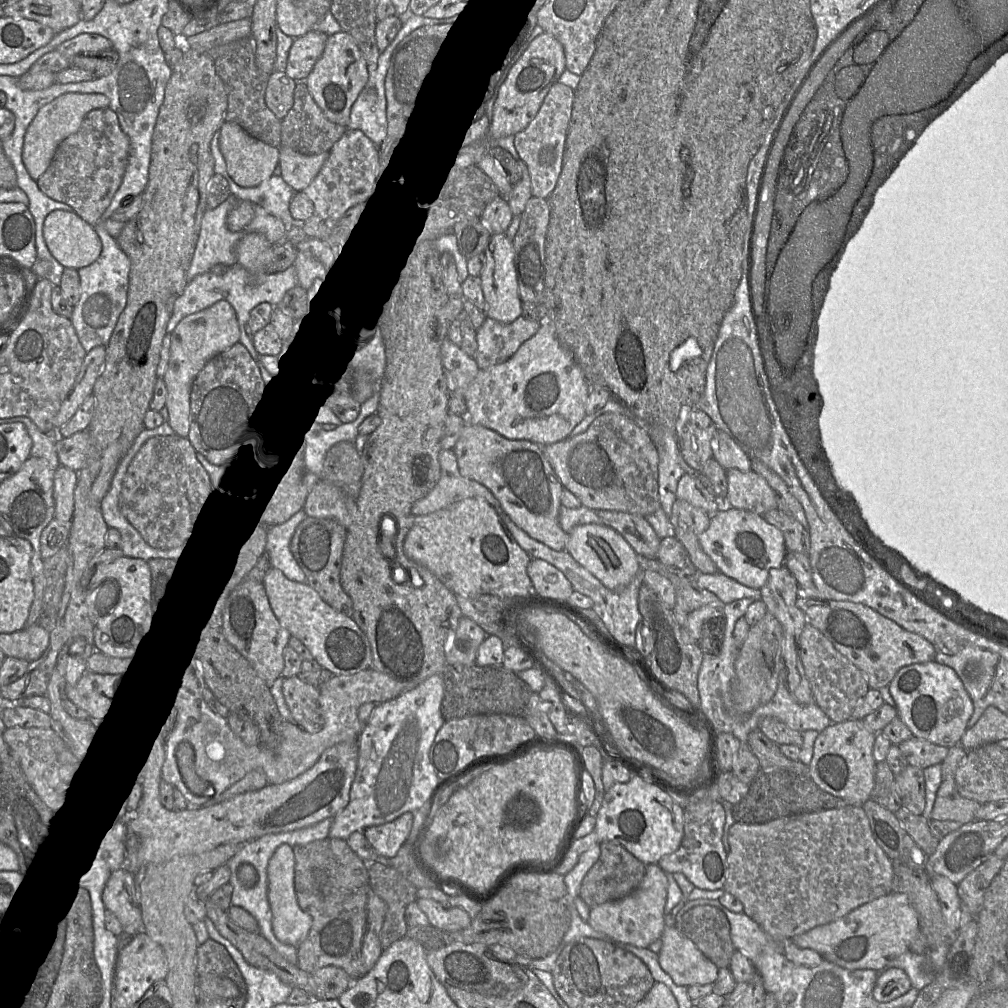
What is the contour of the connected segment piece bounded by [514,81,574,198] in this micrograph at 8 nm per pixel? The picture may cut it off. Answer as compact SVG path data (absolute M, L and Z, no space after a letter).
M558 81L547 93L537 115L530 124L514 136L514 145L520 159L526 164L531 177L532 197L548 198L553 192L562 168L568 127L574 102L574 89Z

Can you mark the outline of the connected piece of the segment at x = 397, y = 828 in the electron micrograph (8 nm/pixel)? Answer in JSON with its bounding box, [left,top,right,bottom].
[363,812,413,857]

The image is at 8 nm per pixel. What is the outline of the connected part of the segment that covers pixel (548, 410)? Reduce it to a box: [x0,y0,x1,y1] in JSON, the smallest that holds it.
[463,317,591,447]

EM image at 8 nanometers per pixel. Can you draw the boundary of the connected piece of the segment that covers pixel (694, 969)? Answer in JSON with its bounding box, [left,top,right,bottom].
[659,926,719,985]

